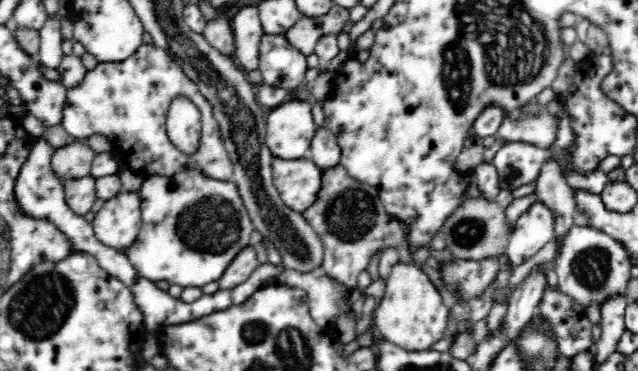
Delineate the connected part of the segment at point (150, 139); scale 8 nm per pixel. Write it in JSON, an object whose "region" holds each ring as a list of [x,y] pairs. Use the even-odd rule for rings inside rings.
{"region":[[[152,42],[143,43],[125,61],[100,62],[93,70],[86,72],[80,85],[66,88],[61,124],[66,133],[78,140],[86,141],[94,134],[105,135],[119,165],[126,165],[138,177],[147,178],[152,173],[172,175],[186,165],[195,165],[206,177],[220,181],[233,179],[233,163],[227,154],[210,102],[180,65]],[[182,96],[190,99],[202,116],[200,145],[192,155],[182,153],[166,133],[169,105],[174,98]]]}

